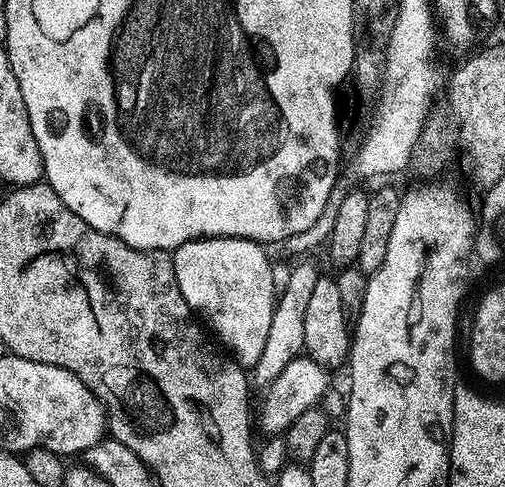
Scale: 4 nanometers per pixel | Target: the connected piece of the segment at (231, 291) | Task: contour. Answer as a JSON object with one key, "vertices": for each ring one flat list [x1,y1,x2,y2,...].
{"vertices":[[200,238,179,246,173,257,177,288,181,288,181,296,185,296,192,311,215,329,230,357,240,366,255,367,265,340,269,340,269,324,277,305,277,282,275,286,268,251,248,238]]}

